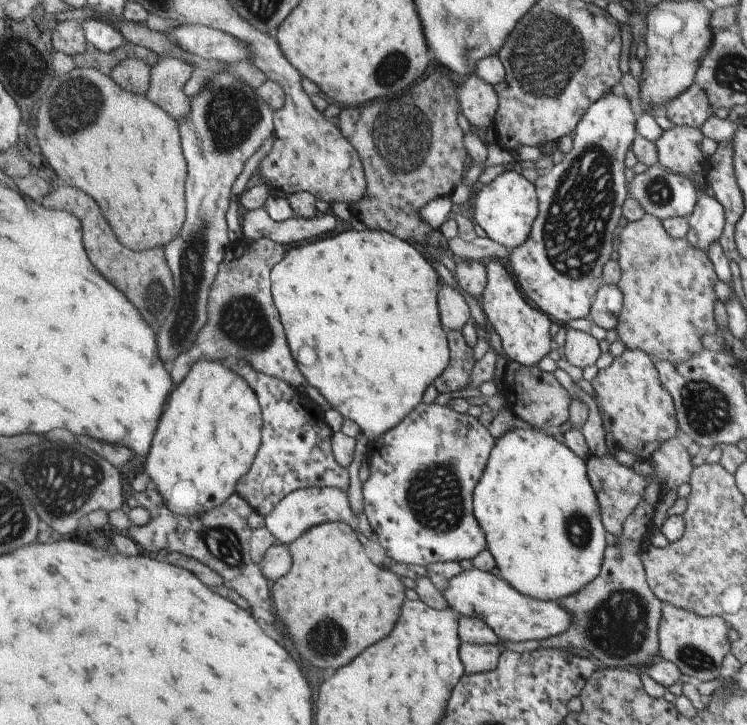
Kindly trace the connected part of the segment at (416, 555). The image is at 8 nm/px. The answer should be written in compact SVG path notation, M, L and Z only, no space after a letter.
M421 403L411 414L408 414L403 421L395 428L385 433L383 437L377 437L375 441L367 445L368 466L370 475L363 483L362 492L364 496L364 512L373 530L374 538L385 550L388 561L403 562L403 564L419 564L427 567L437 562L463 562L463 560L474 560L483 550L488 548L488 535L485 534L484 527L477 520L474 504L473 490L479 484L485 468L487 468L489 458L492 457L493 449L496 448L497 439L491 436L491 432L485 426L479 424L477 417L467 413L458 413L447 405Z

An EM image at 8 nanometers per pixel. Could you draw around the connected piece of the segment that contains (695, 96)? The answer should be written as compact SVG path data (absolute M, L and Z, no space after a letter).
M696 80L683 95L671 100L665 107L666 117L674 126L684 125L699 129L709 119L709 116L714 116L708 96L696 84Z

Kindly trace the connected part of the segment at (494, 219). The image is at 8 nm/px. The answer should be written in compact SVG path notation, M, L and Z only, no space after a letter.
M515 166L509 167L505 172L497 178L493 179L488 185L481 185L478 187L474 199L474 214L473 220L478 224L494 241L501 243L507 250L513 250L523 246L533 232L533 225L540 214L540 200L538 198L535 183L530 179L525 178L519 169Z

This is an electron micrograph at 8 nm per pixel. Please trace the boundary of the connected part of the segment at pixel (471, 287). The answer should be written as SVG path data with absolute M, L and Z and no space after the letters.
M456 260L455 277L463 291L475 298L483 296L488 283L487 263L479 260Z

